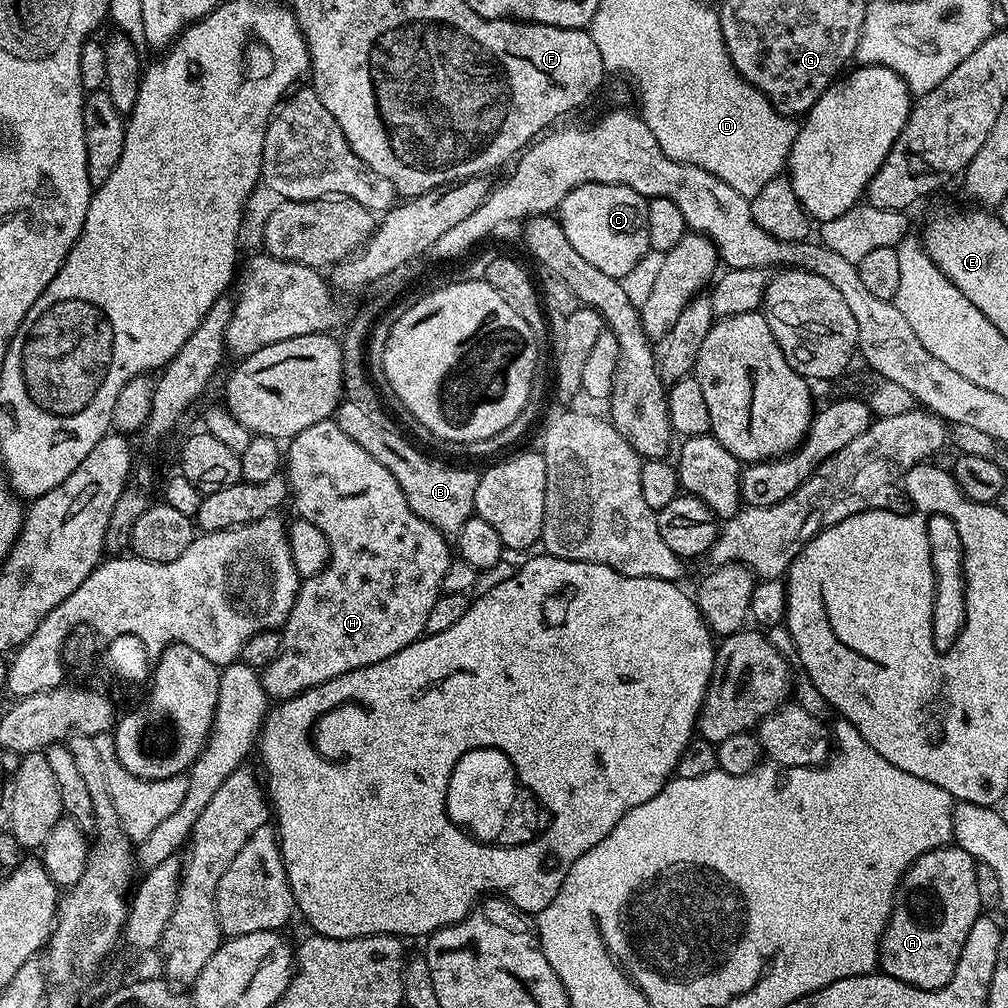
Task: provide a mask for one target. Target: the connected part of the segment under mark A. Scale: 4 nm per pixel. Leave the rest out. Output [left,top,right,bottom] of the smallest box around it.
[878,846,982,988]

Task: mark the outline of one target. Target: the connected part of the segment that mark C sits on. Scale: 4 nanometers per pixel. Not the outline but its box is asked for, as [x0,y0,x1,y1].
[558,182,649,278]

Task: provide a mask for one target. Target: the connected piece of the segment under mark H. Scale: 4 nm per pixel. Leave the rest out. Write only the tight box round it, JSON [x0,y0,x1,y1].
[260,418,454,702]

